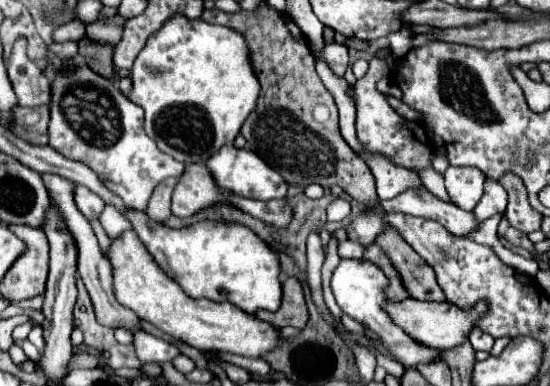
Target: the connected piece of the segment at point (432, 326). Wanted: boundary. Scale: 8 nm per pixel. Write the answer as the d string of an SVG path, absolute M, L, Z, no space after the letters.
M411 297L401 301L401 303L387 303L383 305L383 309L387 311L387 315L391 317L391 321L401 327L413 341L417 341L419 345L425 345L429 349L451 349L453 345L461 345L461 341L467 339L469 331L475 327L477 317L481 317L481 313L485 313L485 303L477 305L479 309L471 309L469 313L463 313L459 309L455 309L453 303L445 303L445 305L437 305L435 301L413 301Z

